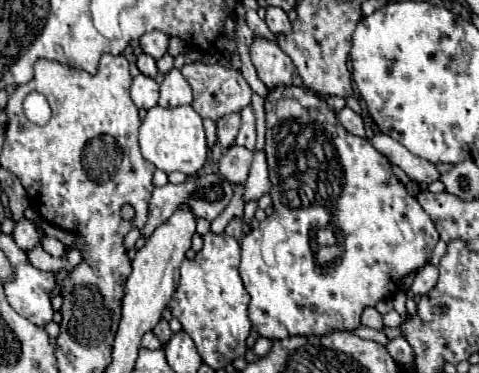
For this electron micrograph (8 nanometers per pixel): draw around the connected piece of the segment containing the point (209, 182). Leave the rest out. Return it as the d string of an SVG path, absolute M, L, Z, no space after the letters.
M217 174L195 176L195 178L187 178L187 182L177 184L177 186L175 184L165 184L161 188L155 188L151 204L149 204L149 220L141 228L141 236L149 238L153 234L153 230L159 228L161 224L165 224L165 220L169 220L169 216L173 216L173 212L177 212L177 208L181 208L181 206L187 206L189 212L193 212L195 218L205 218L205 220L209 218L209 222L211 222L225 210L225 206L231 200L231 194L233 194L231 184Z

